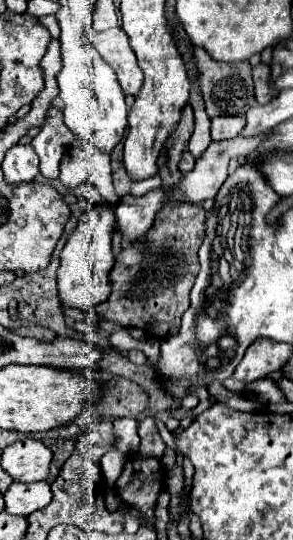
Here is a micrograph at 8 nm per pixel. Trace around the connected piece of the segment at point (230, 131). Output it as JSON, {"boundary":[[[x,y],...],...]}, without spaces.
{"boundary":[[[215,117],[211,119],[211,139],[233,139],[237,137],[245,127],[245,117]]]}

